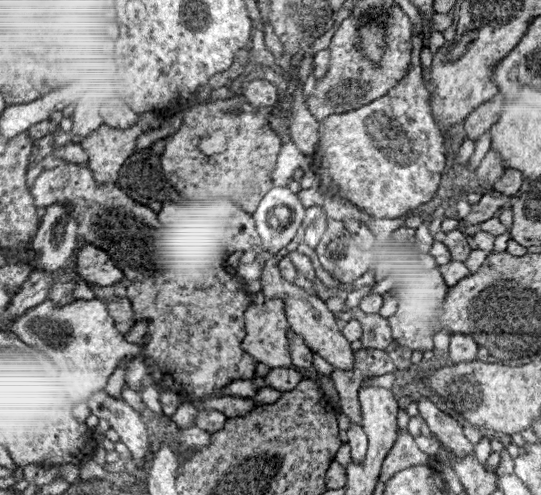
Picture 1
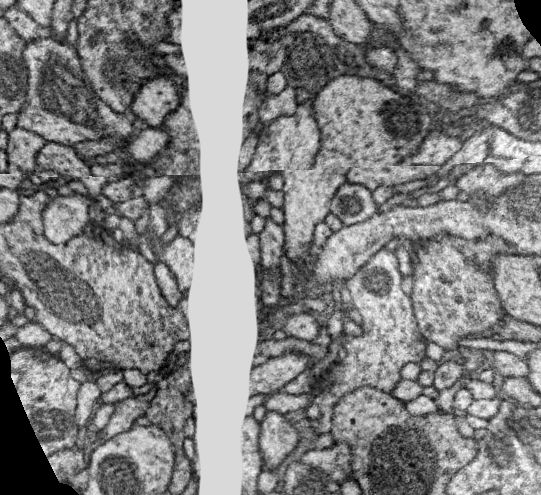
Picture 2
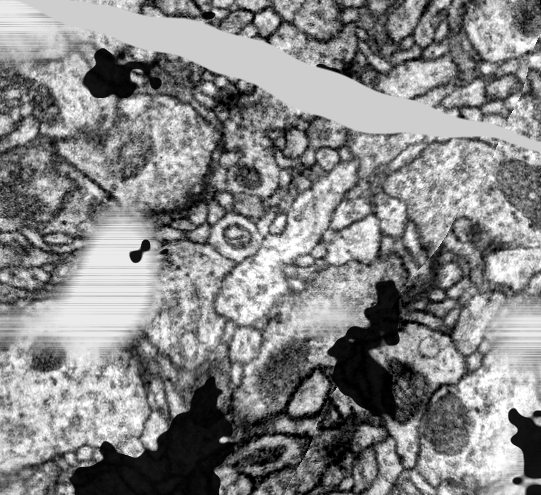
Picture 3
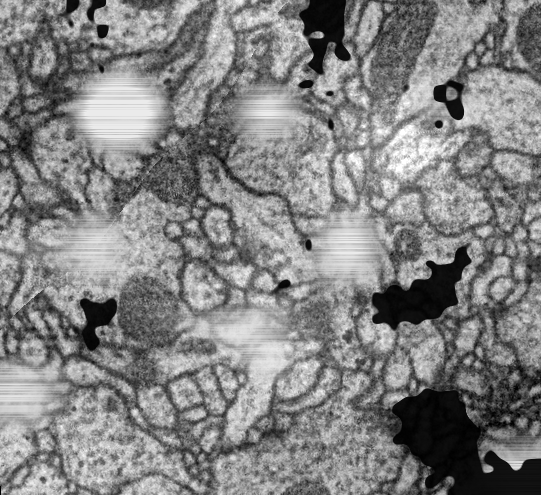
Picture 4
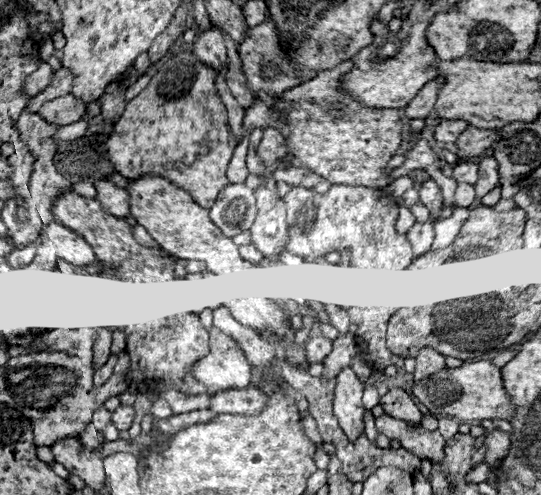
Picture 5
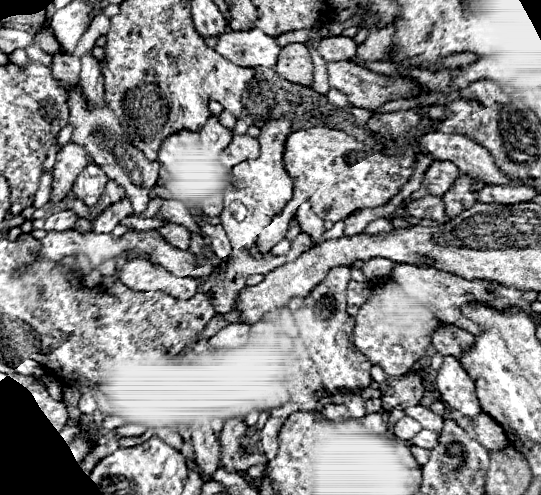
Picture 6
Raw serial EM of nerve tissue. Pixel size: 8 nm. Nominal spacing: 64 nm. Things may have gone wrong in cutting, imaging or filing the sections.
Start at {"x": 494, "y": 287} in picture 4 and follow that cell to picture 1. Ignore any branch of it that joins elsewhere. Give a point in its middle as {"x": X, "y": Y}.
{"x": 454, "y": 271}

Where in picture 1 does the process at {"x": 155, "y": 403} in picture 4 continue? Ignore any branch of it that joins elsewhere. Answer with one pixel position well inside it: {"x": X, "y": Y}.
{"x": 126, "y": 420}

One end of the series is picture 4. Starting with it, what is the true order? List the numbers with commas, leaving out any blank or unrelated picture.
4, 6, 2, 5, 3, 1

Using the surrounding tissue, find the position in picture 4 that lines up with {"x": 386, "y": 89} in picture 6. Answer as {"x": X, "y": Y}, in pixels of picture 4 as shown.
{"x": 190, "y": 100}

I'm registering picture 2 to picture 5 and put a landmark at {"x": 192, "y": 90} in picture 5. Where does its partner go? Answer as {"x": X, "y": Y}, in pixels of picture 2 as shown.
{"x": 393, "y": 136}

